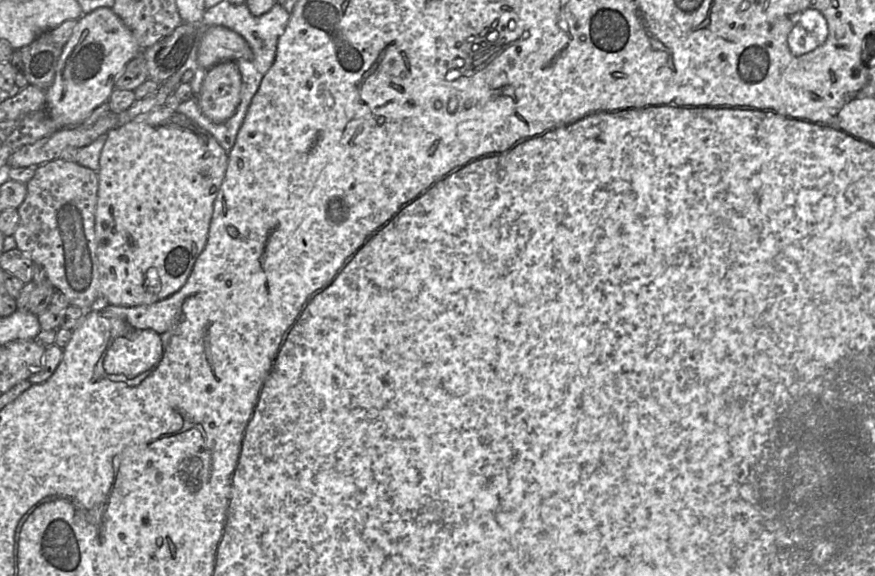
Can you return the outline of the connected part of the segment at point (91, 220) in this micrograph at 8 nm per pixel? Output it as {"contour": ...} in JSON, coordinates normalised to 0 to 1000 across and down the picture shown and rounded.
{"contour":[[[67,273],[45,286],[39,306],[30,323],[30,342],[25,354],[19,361],[22,370],[22,385],[15,406],[19,425],[18,431],[30,441],[39,458],[45,458],[51,467],[54,486],[62,497],[63,503],[69,503],[77,516],[80,530],[88,531],[94,538],[105,536],[114,526],[113,455],[110,443],[109,406],[110,356],[112,347],[112,300],[101,290],[91,286],[89,281],[75,280]]]}

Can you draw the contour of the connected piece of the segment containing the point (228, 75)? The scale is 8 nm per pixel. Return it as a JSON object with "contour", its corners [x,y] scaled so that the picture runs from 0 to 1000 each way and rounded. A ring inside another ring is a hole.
{"contour":[[[256,106],[240,118],[224,170],[233,201],[246,214],[264,205],[275,172],[277,134],[269,106]]]}

